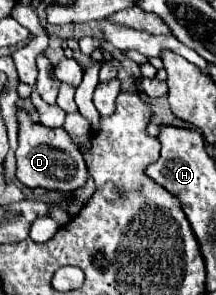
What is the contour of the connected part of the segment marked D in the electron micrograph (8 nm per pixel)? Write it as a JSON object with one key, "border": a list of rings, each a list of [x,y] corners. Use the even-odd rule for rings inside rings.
{"border":[[[18,111],[18,149],[16,149],[16,177],[22,185],[60,193],[72,193],[82,189],[88,181],[88,169],[84,167],[84,157],[64,129],[50,129],[34,123],[26,111]]]}

